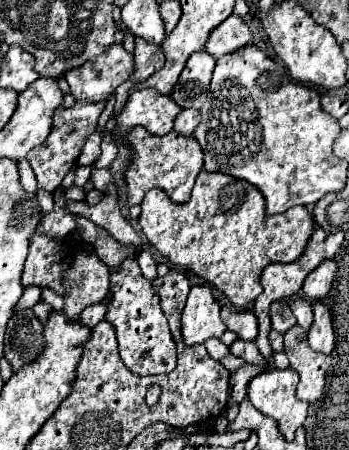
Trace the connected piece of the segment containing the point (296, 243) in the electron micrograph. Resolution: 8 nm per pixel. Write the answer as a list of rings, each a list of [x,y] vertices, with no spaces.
[[[200,171],[192,191],[192,199],[184,205],[174,203],[170,197],[166,197],[164,191],[158,189],[146,193],[138,223],[142,227],[142,233],[148,237],[148,241],[164,257],[216,285],[236,307],[244,307],[252,303],[262,293],[260,273],[266,265],[294,263],[298,257],[302,257],[304,247],[316,229],[316,221],[306,207],[294,207],[280,215],[266,215],[264,195],[252,183],[230,177],[226,173],[208,173],[208,171]]]

